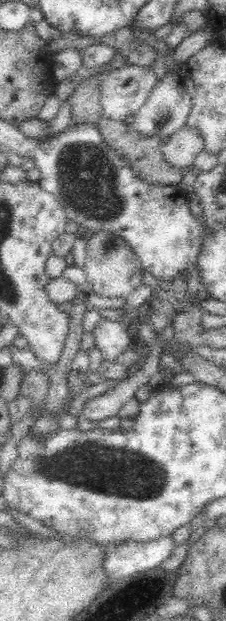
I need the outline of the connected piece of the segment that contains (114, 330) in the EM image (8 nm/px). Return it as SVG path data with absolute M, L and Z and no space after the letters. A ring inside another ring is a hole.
M102 318L91 334L95 336L95 345L105 361L115 362L117 355L135 345L132 333L123 329L121 322L117 320Z

